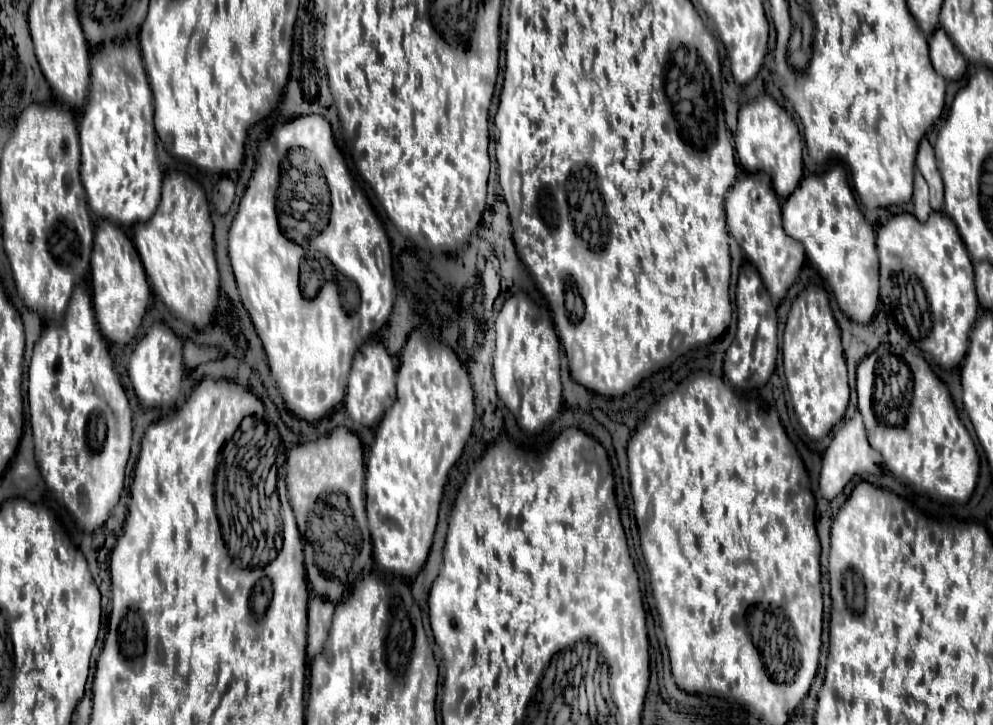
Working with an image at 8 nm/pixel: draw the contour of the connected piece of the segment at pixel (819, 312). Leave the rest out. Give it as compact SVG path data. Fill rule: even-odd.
M809 286L791 304L783 334L783 370L801 428L811 440L825 438L843 420L849 402L849 382L841 332L831 314L827 292L819 286Z

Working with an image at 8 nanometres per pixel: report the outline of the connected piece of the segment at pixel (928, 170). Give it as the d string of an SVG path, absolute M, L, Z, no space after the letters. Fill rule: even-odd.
M927 138L921 140L919 150L917 150L917 160L915 160L917 170L925 178L929 186L929 204L935 212L943 210L943 198L941 198L941 176L937 174L937 162L935 162L935 152L933 146L929 144Z

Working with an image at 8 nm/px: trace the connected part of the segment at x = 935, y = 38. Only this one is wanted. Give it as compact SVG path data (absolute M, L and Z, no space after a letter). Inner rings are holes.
M937 28L929 36L929 56L933 68L945 80L961 80L967 72L967 60L957 54L957 48L953 46L953 42L949 42L949 36L941 28Z

